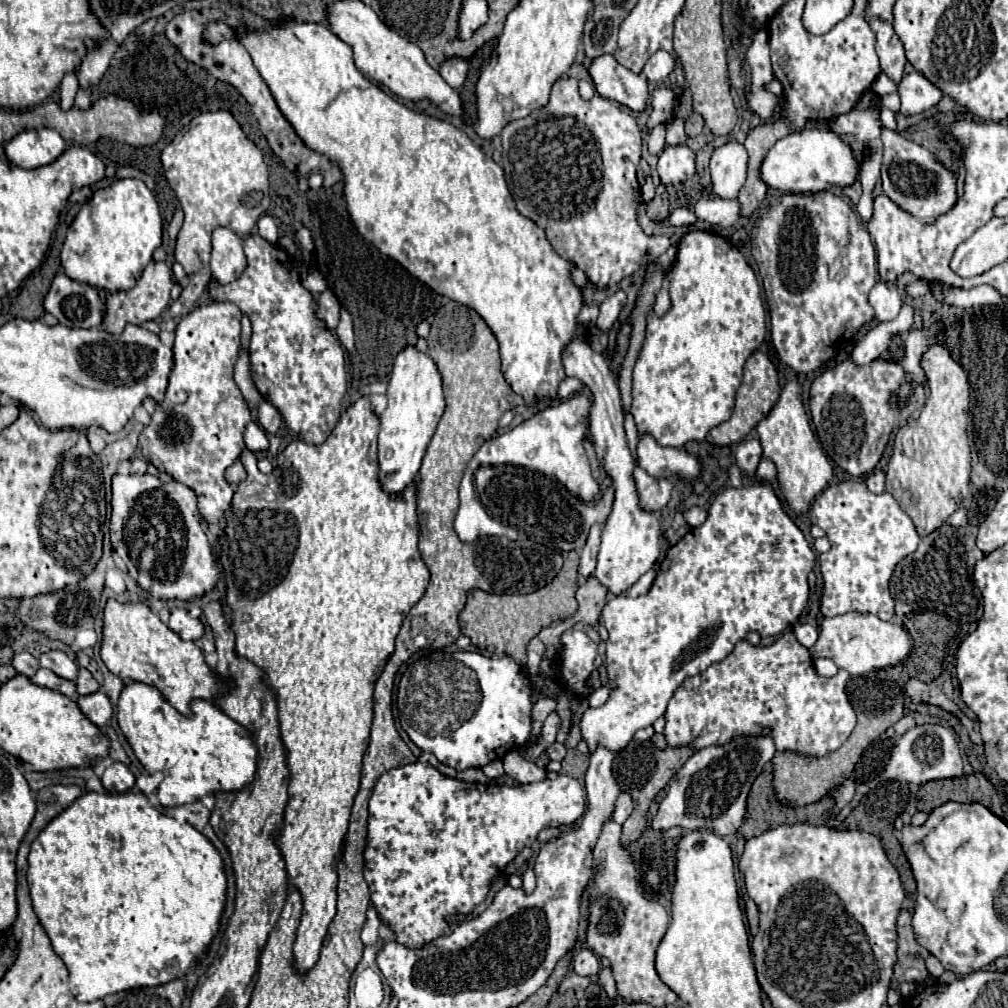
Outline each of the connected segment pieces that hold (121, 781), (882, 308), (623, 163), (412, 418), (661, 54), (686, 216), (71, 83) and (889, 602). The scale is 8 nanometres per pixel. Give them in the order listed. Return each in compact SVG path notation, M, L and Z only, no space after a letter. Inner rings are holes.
M113 762L111 766L105 768L101 782L103 782L105 790L109 790L109 792L125 792L135 786L135 776L131 774L131 770L125 764Z
M879 280L873 290L869 292L869 304L873 306L875 310L875 318L879 322L887 322L887 320L893 320L899 310L901 310L901 294L897 290L897 284L895 282L883 282Z
M559 78L553 84L549 104L531 112L527 118L511 120L501 132L501 142L501 166L517 210L537 222L545 230L553 250L581 268L597 288L619 284L639 270L643 256L660 256L672 246L673 236L645 236L637 221L639 182L635 172L643 142L635 118L615 102L599 94L585 102L579 96L575 78Z
M405 346L393 364L387 388L387 408L381 414L379 430L379 480L391 494L405 490L417 478L425 448L445 412L441 374L437 364L415 346Z
M659 50L647 60L643 74L647 76L649 82L663 82L673 72L673 68L675 68L675 56L665 50Z
M675 208L671 214L669 214L669 222L673 226L683 226L683 224L693 224L697 218L693 214L691 208Z
M77 74L65 76L65 80L63 80L63 84L61 84L61 90L59 90L59 106L61 106L63 110L67 110L67 108L73 106L73 100L75 100L77 90L79 90Z
M845 480L827 486L815 498L809 516L813 524L827 532L831 542L831 550L819 556L825 580L821 596L823 616L869 612L881 620L891 620L895 610L889 578L895 566L915 552L921 540L913 520L899 508L889 492L873 494L863 480Z

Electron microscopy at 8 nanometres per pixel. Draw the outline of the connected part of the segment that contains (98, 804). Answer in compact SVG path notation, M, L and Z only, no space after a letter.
M85 792L83 796L79 796L69 808L65 808L55 820L51 820L47 828L31 844L27 882L29 882L35 914L39 916L39 922L43 924L55 954L65 962L69 970L69 994L77 1002L93 1002L123 990L133 990L143 986L161 986L171 980L185 978L189 972L195 970L197 962L203 958L215 934L219 932L219 920L227 902L225 898L227 874L225 874L225 864L219 850L209 842L209 838L205 838L191 824L187 822L179 824L177 820L161 814L141 792L125 792L125 794Z

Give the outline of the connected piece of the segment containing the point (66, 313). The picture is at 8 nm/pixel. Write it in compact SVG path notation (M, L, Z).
M59 272L51 282L49 294L45 298L45 310L51 312L59 320L59 324L69 326L69 328L93 328L93 326L99 326L105 318L105 302L99 290L89 284L75 282L63 272Z

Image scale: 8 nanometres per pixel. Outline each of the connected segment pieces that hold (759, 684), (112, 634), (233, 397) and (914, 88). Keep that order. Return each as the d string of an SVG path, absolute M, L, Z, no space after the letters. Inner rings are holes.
M793 632L781 634L769 646L753 646L747 640L739 640L725 660L709 666L699 676L683 680L683 684L675 690L665 710L663 736L667 746L689 746L693 752L699 752L707 746L723 746L735 736L761 736L761 732L769 726L777 750L821 758L829 752L835 752L849 738L857 722L845 692L847 678L847 670L839 670L831 678L819 676L813 668L809 650L797 642Z
M107 600L105 614L103 614L103 646L101 646L101 660L105 666L119 678L131 678L135 682L143 682L149 686L159 688L165 698L175 706L183 716L191 716L191 700L215 700L231 688L231 680L223 680L217 672L213 672L205 658L203 650L195 646L191 640L181 640L171 628L167 628L157 614L151 612L147 604L119 604L117 600Z
M211 302L179 322L165 400L157 404L151 424L139 436L141 454L157 470L171 474L197 494L199 512L213 534L219 534L219 520L231 508L235 494L235 488L225 480L225 470L245 450L243 432L251 422L251 412L233 380L241 316L241 310L231 302Z
M911 72L911 74L905 74L901 84L899 84L899 98L901 98L901 112L903 114L919 114L919 112L913 112L917 108L925 106L935 106L943 94L935 88L933 90L933 84L921 74L921 72ZM907 106L907 108L905 108Z

